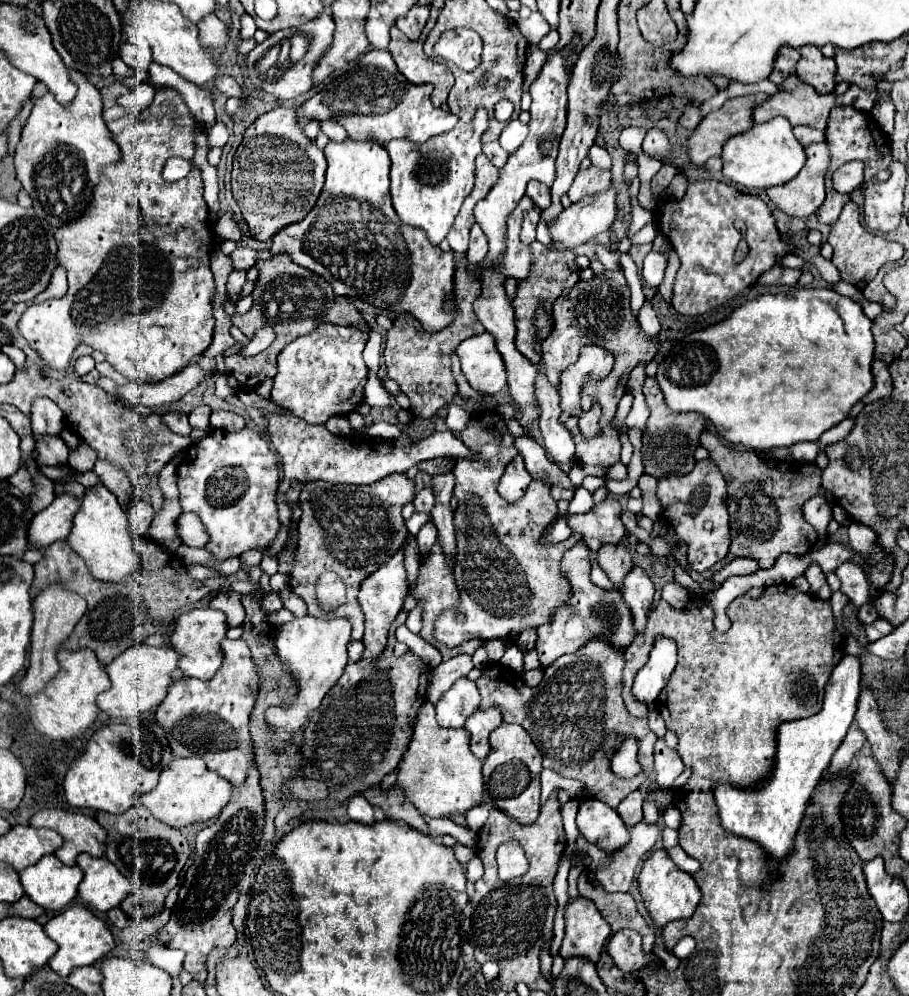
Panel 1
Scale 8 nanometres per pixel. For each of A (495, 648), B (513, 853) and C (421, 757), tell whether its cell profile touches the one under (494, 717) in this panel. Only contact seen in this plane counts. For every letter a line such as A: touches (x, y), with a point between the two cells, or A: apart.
A: apart
B: apart
C: touches (469, 746)

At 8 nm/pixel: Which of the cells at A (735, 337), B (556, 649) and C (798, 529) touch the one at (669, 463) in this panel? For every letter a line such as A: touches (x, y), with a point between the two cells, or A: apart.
A: touches (672, 409)
B: apart
C: touches (699, 436)

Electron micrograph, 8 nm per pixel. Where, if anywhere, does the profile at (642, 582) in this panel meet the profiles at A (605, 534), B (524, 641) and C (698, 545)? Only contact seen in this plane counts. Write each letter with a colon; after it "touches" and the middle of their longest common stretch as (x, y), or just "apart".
A: apart
B: apart
C: apart

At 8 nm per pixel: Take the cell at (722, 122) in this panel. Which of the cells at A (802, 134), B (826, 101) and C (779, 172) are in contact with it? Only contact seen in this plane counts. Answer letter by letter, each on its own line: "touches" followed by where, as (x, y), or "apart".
A: apart
B: touches (757, 106)
C: touches (735, 135)

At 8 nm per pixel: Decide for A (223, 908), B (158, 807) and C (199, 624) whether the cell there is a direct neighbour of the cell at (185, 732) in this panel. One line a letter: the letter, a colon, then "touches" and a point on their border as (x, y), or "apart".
A: touches (246, 777)
B: touches (207, 767)
C: touches (217, 670)

